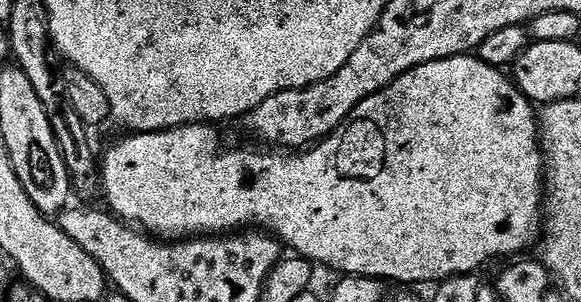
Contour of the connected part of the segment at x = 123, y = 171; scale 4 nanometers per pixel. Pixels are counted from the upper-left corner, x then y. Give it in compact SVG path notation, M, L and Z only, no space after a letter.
M460 54L454 58L444 58L443 60L435 60L428 62L422 66L416 66L407 71L403 76L399 76L387 88L383 88L379 92L375 92L371 96L367 96L358 104L345 119L339 129L332 136L316 143L312 148L306 149L304 152L274 152L269 148L257 148L261 150L252 150L249 146L233 146L228 150L227 147L221 146L221 138L217 135L218 127L213 124L190 124L187 126L176 126L170 130L156 130L155 132L147 132L146 134L130 133L130 138L121 138L109 151L106 152L105 158L99 162L99 186L105 190L105 198L109 201L108 209L112 211L116 217L124 220L129 224L139 224L142 231L148 232L150 235L156 236L161 240L188 240L198 236L228 236L234 232L240 231L242 228L257 228L262 231L272 232L286 247L289 246L294 255L308 258L314 264L322 262L325 266L334 266L337 270L342 270L342 275L357 274L360 278L376 278L378 280L386 280L390 278L393 282L433 282L432 284L440 284L446 278L457 278L460 274L477 274L480 271L480 266L485 266L488 262L493 262L496 258L509 258L512 254L521 256L525 253L524 250L529 250L533 245L538 245L539 239L543 234L543 195L545 194L545 176L547 173L547 158L543 153L543 142L539 137L539 114L535 111L534 103L530 102L528 96L517 87L517 83L504 69L488 66L479 56L470 56Z

